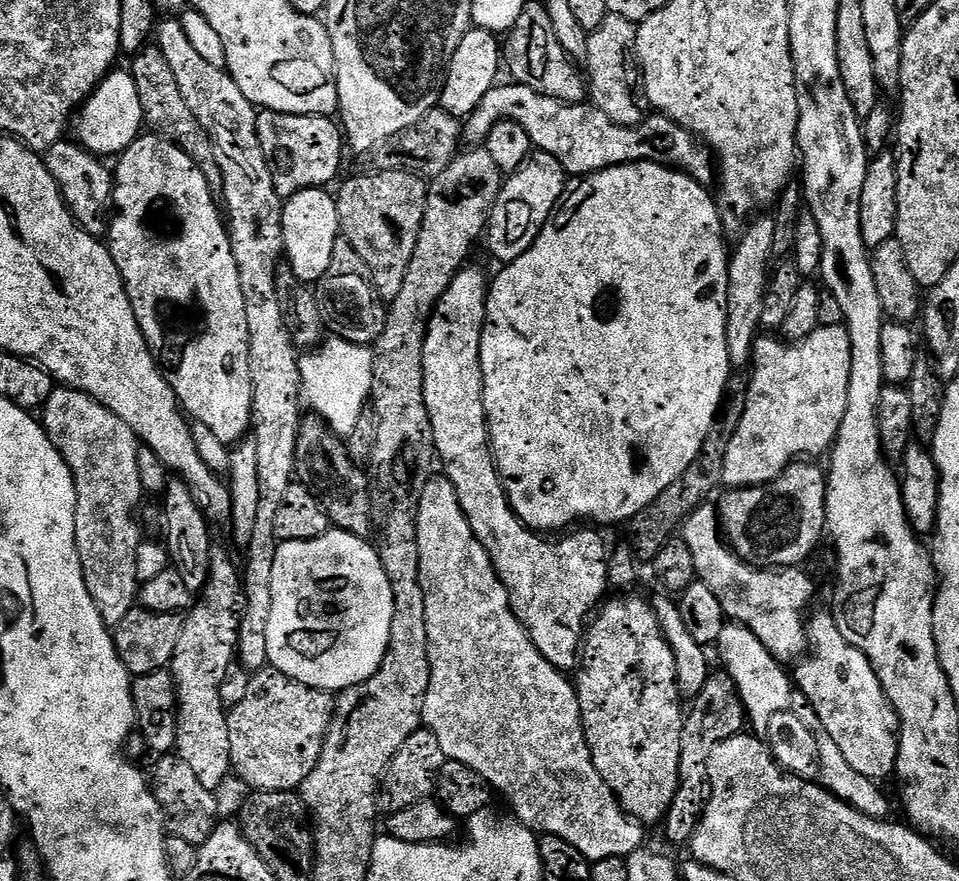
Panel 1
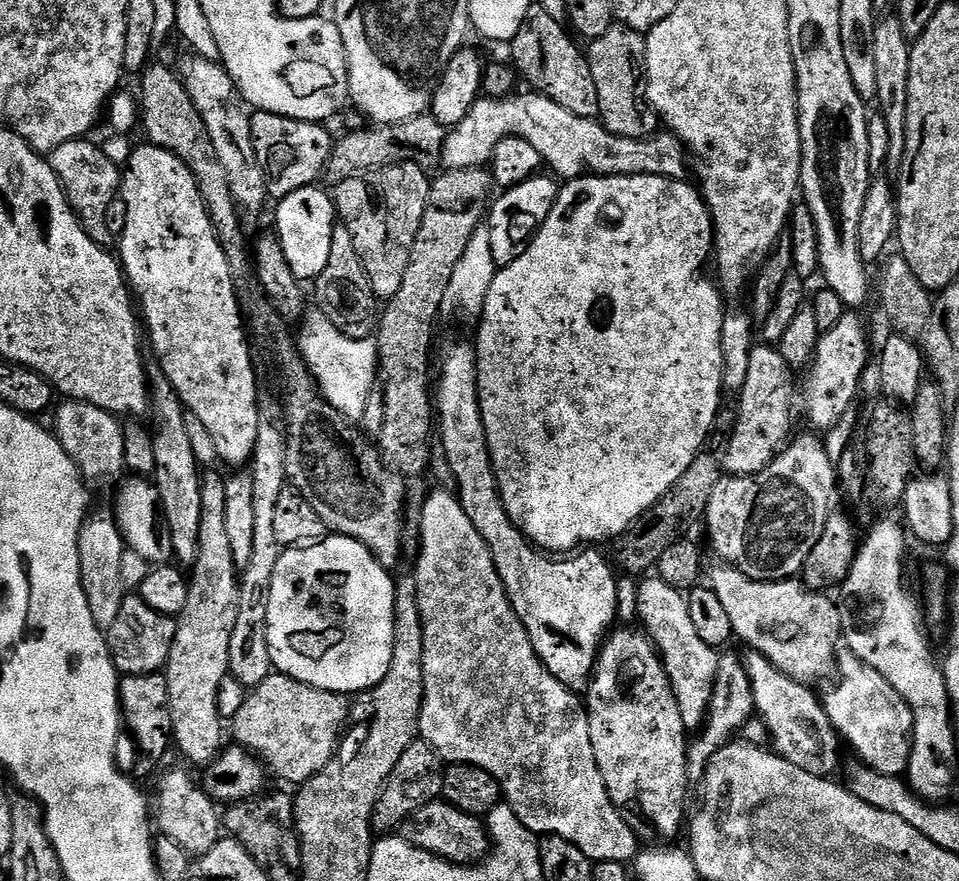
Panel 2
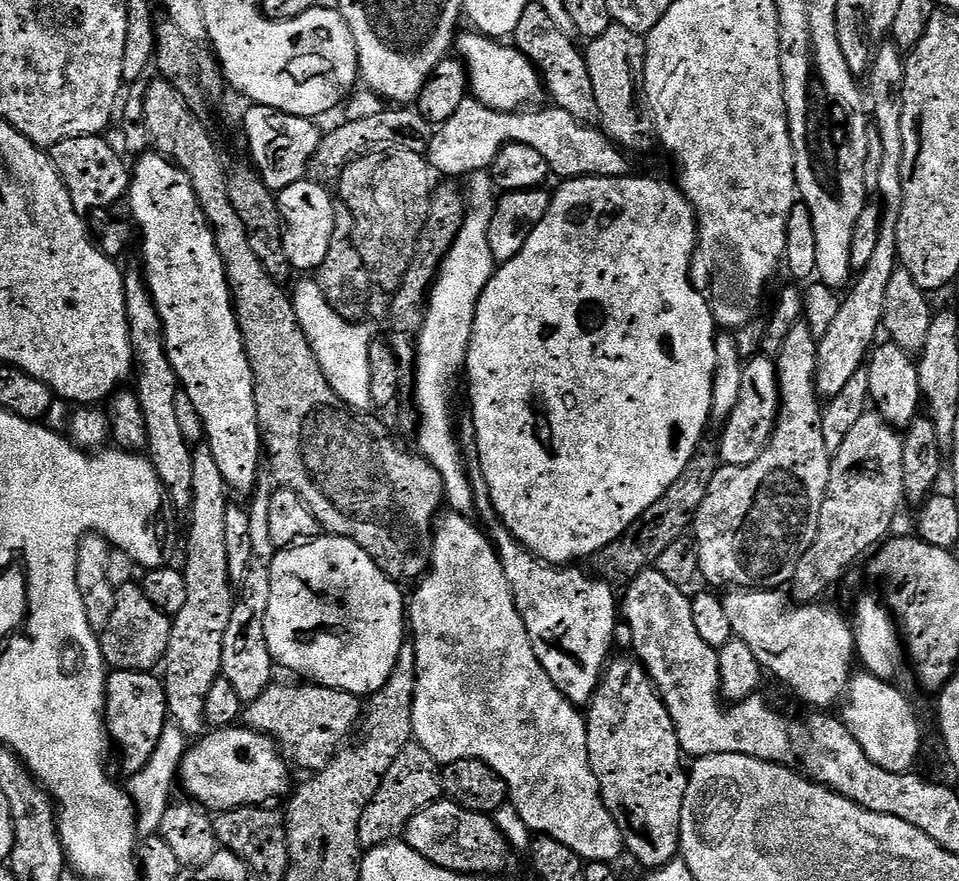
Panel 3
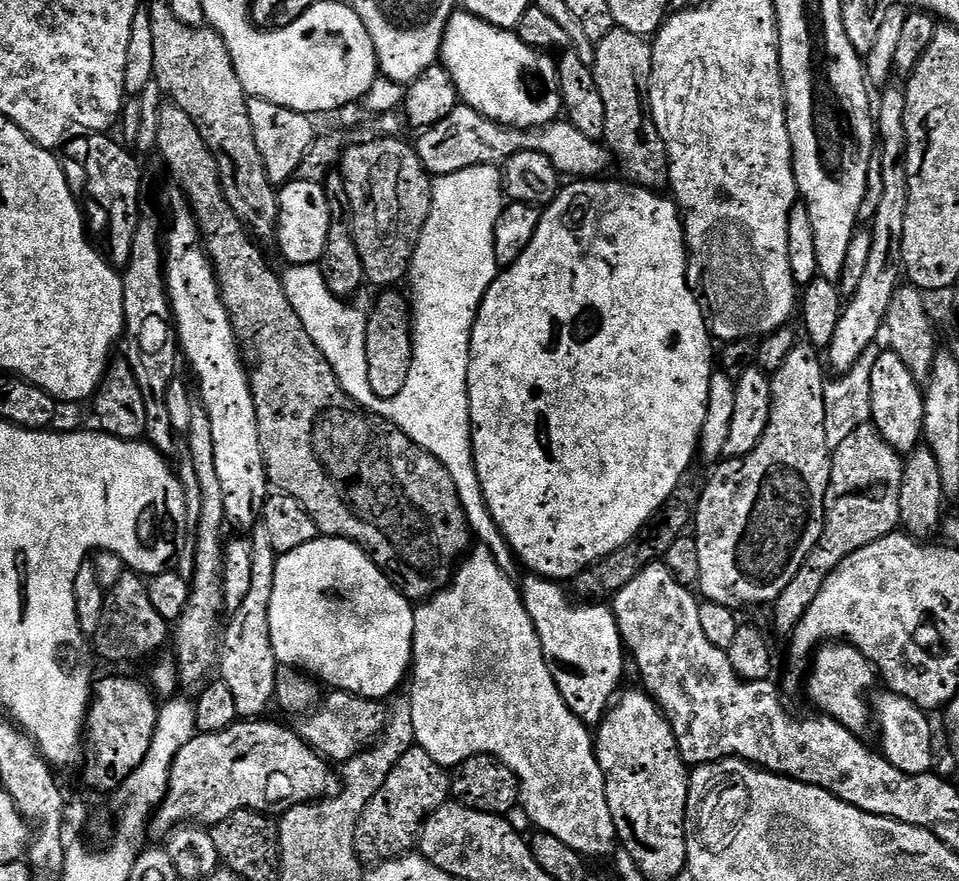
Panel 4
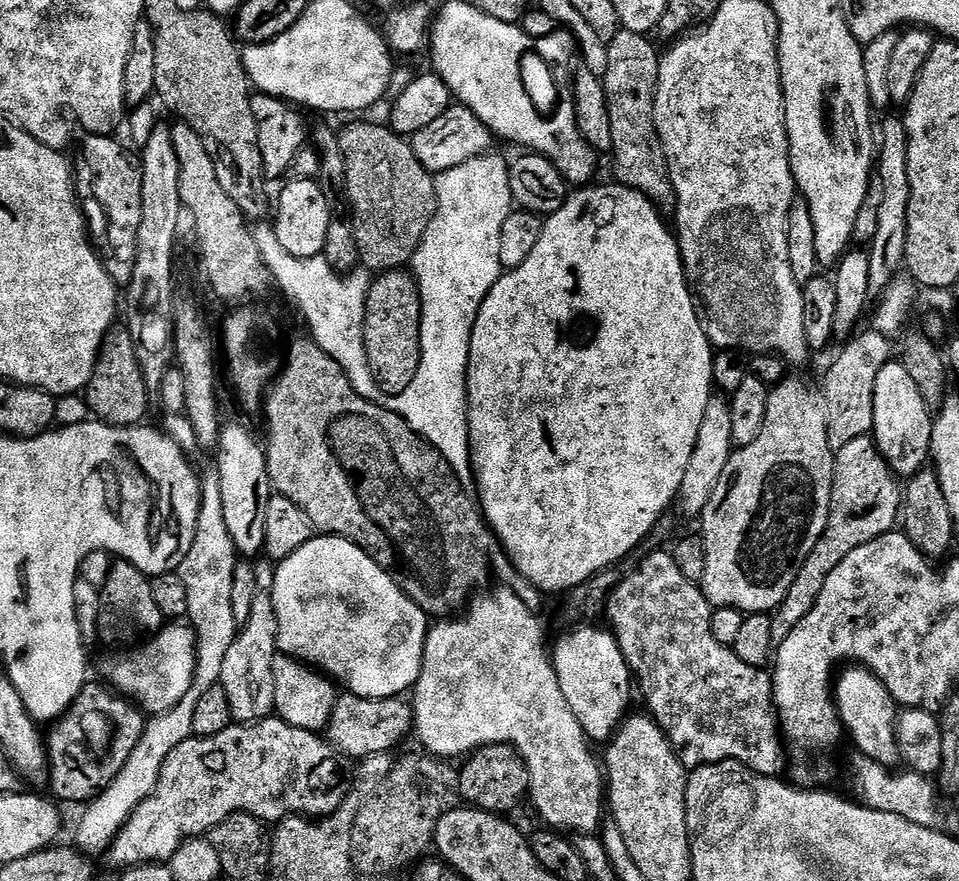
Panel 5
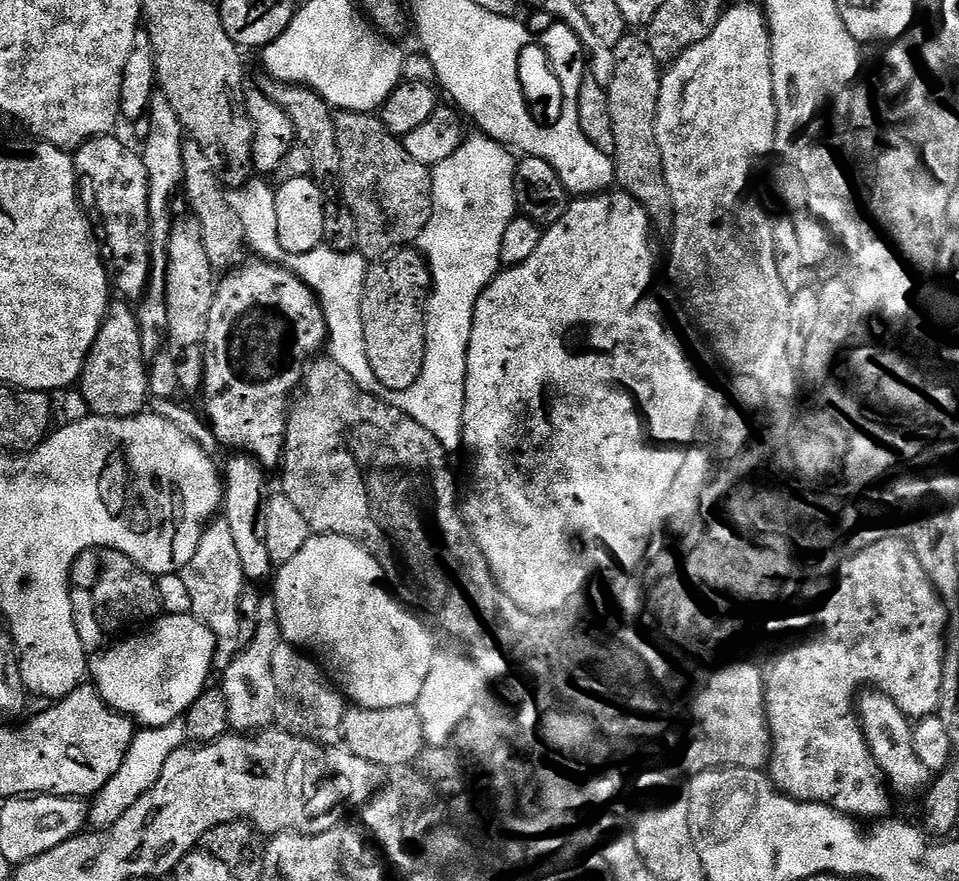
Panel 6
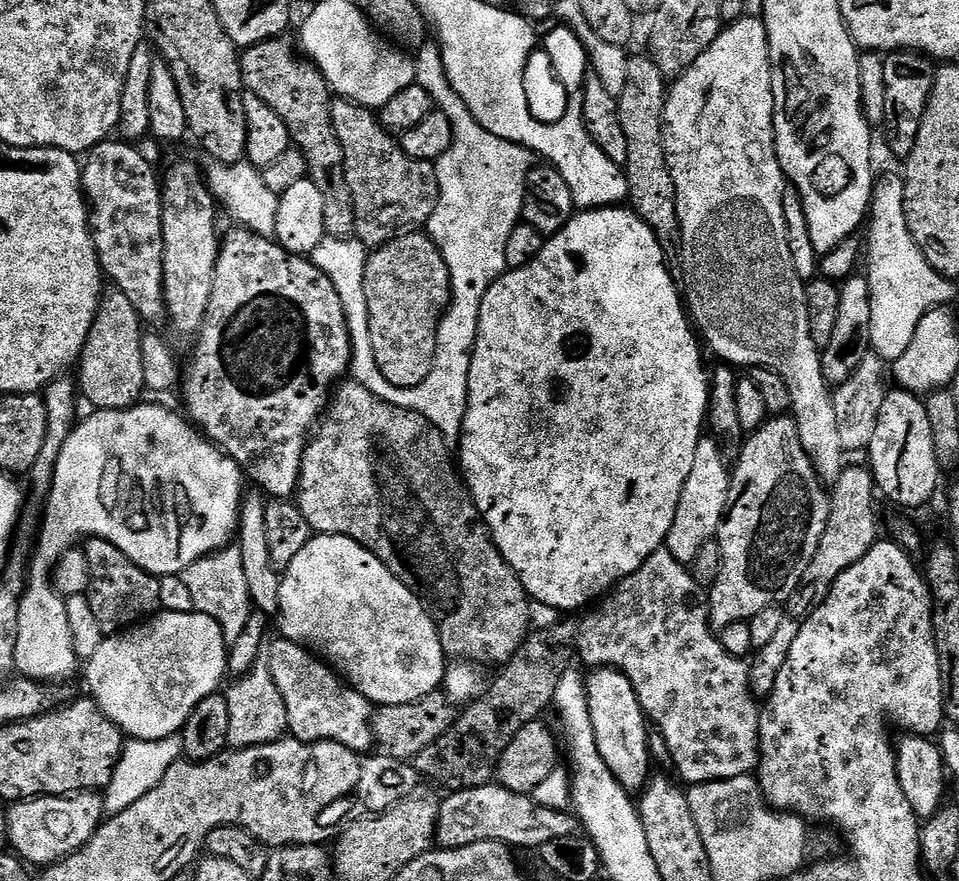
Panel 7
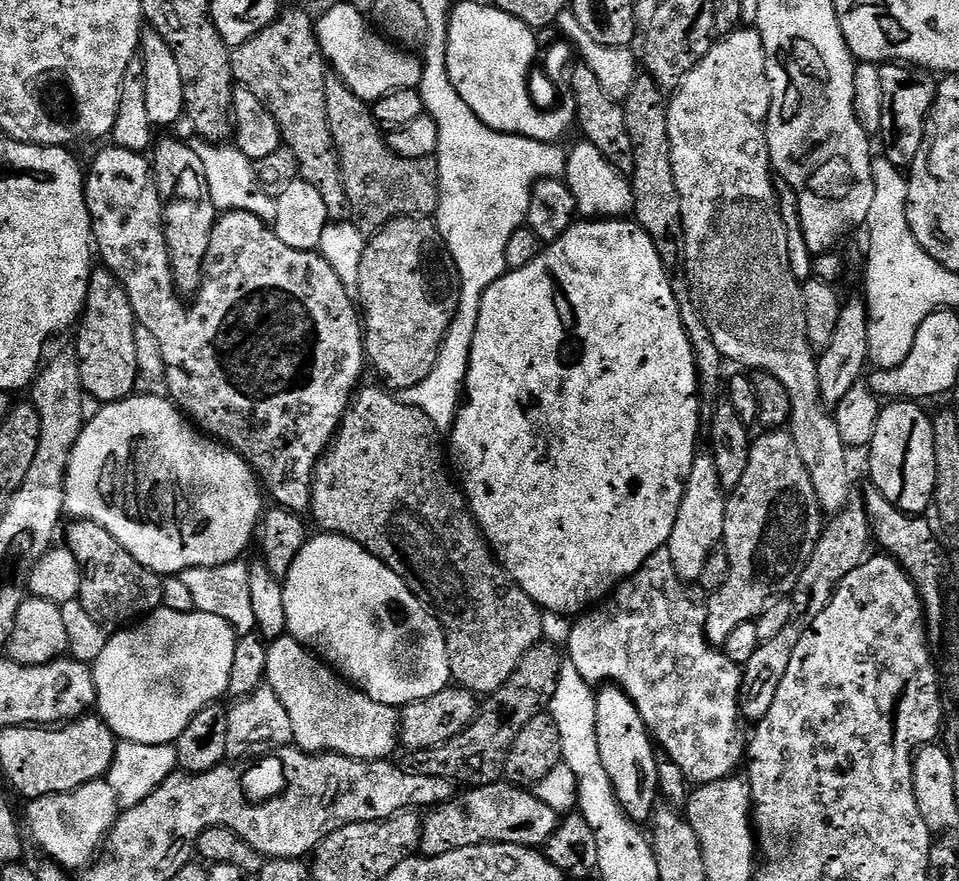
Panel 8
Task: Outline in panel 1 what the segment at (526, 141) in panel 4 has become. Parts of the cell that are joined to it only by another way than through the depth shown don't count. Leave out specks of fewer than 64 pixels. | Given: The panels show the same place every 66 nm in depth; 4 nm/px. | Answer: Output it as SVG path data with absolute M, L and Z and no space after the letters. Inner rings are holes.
M515 82L507 83L497 83L496 87L490 90L490 94L486 94L486 98L482 98L482 102L472 111L472 115L463 121L462 136L467 143L468 140L472 143L469 145L483 145L487 141L490 130L494 130L494 126L498 126L504 120L513 120L518 122L518 126L522 126L522 130L526 130L526 134L530 134L533 149L558 158L558 162L564 167L565 173L572 178L589 176L592 172L601 172L607 168L622 166L623 164L641 164L645 160L651 164L675 168L676 171L694 178L694 182L705 186L712 186L717 183L718 161L712 149L699 136L694 135L690 130L686 130L668 116L649 114L645 116L641 124L636 124L631 128L606 118L606 114L602 114L602 110L589 106L587 103L563 104L560 100L530 90L530 86L522 86Z

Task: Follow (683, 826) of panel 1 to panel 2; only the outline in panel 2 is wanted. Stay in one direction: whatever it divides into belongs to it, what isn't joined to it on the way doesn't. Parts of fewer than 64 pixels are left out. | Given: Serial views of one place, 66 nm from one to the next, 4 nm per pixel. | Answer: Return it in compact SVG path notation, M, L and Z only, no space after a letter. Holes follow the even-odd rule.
M729 650L721 651L718 655L718 670L714 674L714 682L712 683L712 697L708 703L708 711L703 717L702 723L704 723L704 729L697 734L696 737L691 737L688 744L688 779L692 782L703 781L706 770L708 769L708 763L714 758L714 754L718 754L718 750L722 750L728 744L733 743L734 737L732 736L741 731L744 725L749 720L753 719L754 709L752 707L752 689L748 683L748 677L744 674L743 663Z

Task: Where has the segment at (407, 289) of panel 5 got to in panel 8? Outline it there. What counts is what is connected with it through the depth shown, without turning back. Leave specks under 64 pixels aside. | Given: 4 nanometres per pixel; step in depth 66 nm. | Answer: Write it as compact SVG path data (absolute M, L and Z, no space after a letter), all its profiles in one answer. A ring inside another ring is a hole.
M399 216L396 220L391 220L386 227L381 228L367 241L365 252L362 254L361 273L358 274L355 291L358 296L358 308L362 313L362 331L364 334L364 351L369 365L376 367L376 372L385 380L383 383L392 390L403 390L418 386L434 370L436 359L440 353L442 342L450 330L450 322L454 322L456 311L460 305L460 294L458 291L458 277L456 275L456 263L452 260L452 255L444 247L444 240L440 236L440 231L436 228L435 219L427 216Z

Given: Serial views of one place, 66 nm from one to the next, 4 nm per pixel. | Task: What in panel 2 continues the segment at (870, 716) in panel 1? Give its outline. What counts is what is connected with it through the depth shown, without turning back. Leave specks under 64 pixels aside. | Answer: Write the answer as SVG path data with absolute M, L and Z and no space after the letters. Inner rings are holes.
M844 650L839 653L838 676L839 672L840 681L837 682L836 689L822 700L824 713L827 714L828 721L836 729L837 737L847 747L849 744L860 755L857 757L878 774L903 777L908 770L908 759L912 749L912 711L910 706L906 706L906 702L896 693L894 686L890 686L890 682L886 682L886 678L882 678L882 674L878 674L878 670L863 664L853 652Z

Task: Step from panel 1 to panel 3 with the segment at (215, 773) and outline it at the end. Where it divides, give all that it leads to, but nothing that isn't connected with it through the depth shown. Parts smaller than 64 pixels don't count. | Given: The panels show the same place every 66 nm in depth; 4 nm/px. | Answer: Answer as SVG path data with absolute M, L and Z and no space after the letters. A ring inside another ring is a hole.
M200 446L192 453L194 458L194 498L188 522L188 557L182 563L182 571L186 578L186 603L177 616L172 617L170 630L170 646L164 655L162 679L166 698L168 699L168 714L175 727L181 728L185 736L199 738L205 735L206 696L210 694L210 686L222 675L222 642L226 634L226 626L230 626L230 614L236 604L234 585L230 582L230 569L226 559L226 510L230 503L230 489L226 478L222 478L222 469L214 454L210 454L207 446Z

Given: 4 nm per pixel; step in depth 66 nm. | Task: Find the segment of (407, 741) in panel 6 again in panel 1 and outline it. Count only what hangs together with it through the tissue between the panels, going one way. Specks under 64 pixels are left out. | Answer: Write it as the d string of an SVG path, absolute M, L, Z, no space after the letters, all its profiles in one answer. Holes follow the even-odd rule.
M271 666L251 673L251 677L252 681L242 702L238 702L238 706L228 712L230 754L235 775L240 775L249 784L249 789L258 792L291 792L299 789L306 777L316 769L316 763L324 749L328 727L332 725L332 717L336 715L333 693L306 686Z

